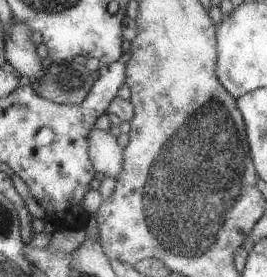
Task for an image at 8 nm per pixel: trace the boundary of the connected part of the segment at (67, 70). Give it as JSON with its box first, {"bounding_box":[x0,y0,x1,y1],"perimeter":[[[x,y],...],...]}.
{"bounding_box":[30,61,94,104],"perimeter":[[[49,61],[43,78],[30,83],[30,87],[45,100],[57,104],[79,104],[86,99],[94,82],[86,66],[74,61]]]}

